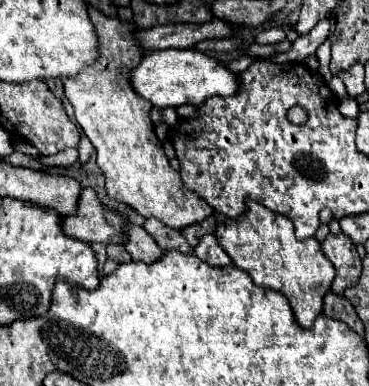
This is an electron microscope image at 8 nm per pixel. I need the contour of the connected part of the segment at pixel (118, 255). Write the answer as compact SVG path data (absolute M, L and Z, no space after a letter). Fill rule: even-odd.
M108 246L106 250L108 250L108 258L114 260L114 262L118 262L118 264L128 264L132 260L124 246Z

